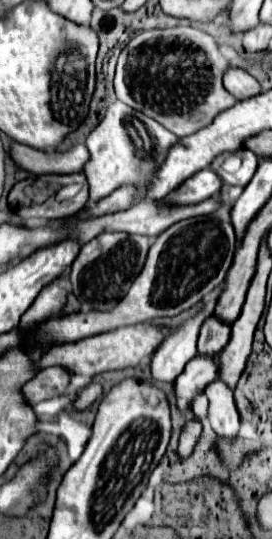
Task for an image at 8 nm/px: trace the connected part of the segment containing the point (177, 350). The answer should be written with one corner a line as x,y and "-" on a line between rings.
221,287
213,289
205,299
203,311
193,319
185,321
179,329
173,329
167,335
167,339
161,343
161,347
155,351
151,359
151,373
155,381
175,381
177,375
181,375
187,361
195,357
199,327
203,319
213,313
219,293
221,293

